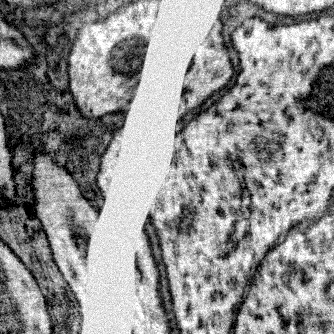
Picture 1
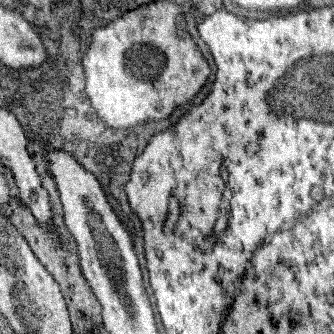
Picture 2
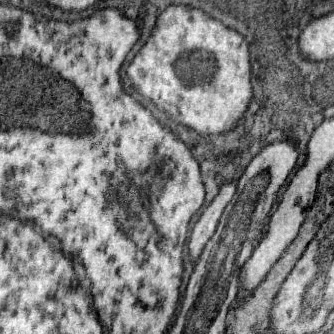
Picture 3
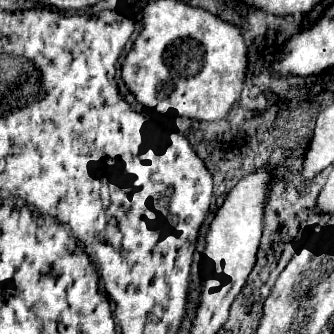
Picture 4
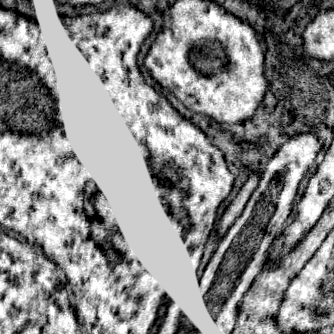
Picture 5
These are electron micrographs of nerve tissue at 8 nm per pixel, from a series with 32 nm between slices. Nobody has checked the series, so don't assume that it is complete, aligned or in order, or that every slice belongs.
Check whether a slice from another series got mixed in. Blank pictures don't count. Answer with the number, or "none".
none

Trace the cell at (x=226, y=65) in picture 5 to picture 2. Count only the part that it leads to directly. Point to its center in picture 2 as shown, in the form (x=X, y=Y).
(x=139, y=68)

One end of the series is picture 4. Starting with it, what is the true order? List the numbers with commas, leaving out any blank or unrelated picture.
4, 1, 2, 5, 3

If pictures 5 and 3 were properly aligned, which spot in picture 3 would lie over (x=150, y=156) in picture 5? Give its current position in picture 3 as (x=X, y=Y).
(x=125, y=168)

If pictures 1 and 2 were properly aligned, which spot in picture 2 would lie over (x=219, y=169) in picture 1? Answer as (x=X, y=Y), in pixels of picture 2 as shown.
(x=209, y=167)

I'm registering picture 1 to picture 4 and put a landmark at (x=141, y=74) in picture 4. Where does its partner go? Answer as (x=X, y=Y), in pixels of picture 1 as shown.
(x=210, y=78)

